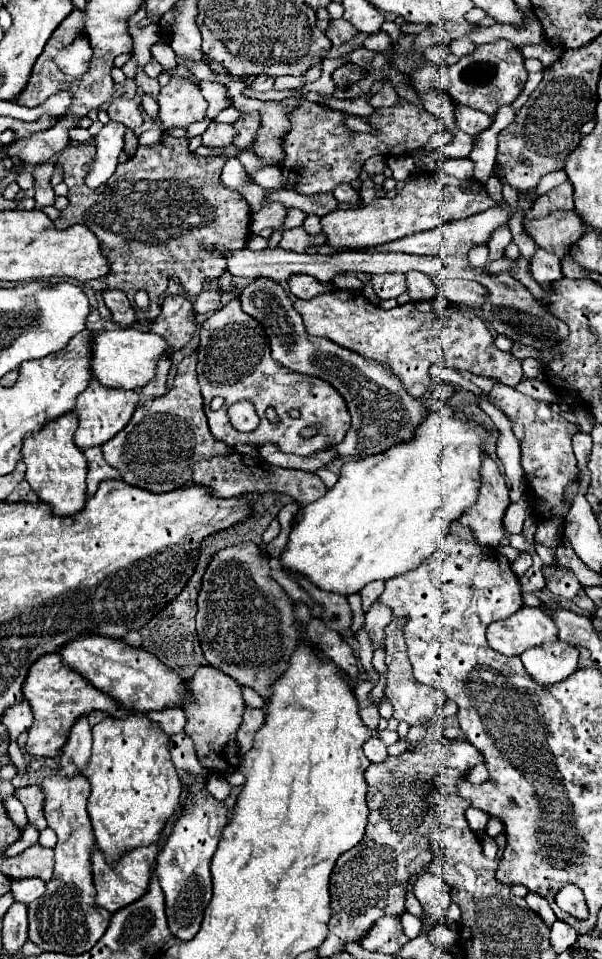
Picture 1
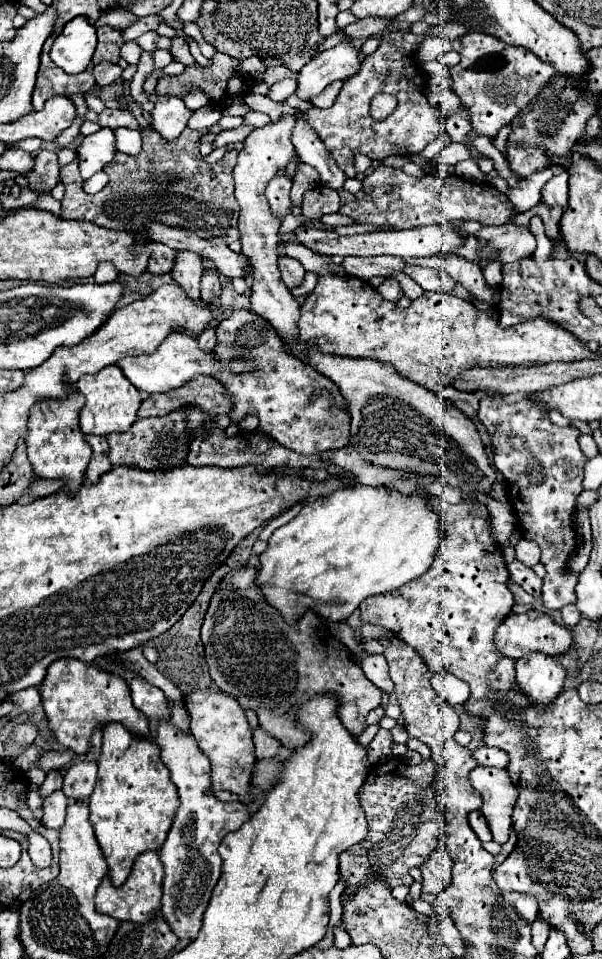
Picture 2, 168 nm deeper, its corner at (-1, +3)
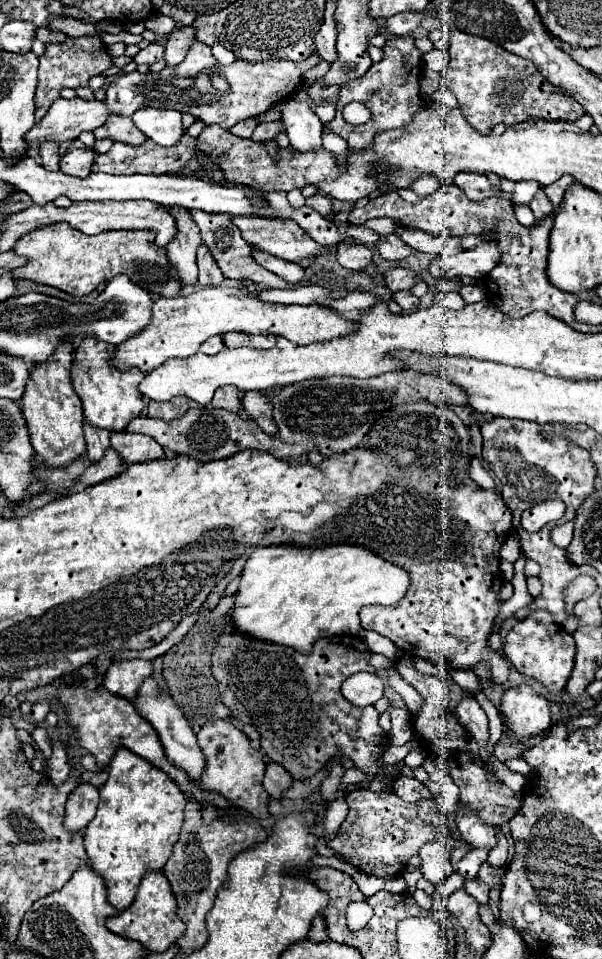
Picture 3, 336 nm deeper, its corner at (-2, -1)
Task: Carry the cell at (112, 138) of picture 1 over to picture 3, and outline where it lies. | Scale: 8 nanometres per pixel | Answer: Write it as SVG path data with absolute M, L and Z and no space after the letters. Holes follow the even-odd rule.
M70 149L60 159L60 171L76 177L88 177L92 173L92 165L98 153L94 149Z

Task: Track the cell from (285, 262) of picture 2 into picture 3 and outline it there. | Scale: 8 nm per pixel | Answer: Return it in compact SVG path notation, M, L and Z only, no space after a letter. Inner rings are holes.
M256 251L256 253L254 253L254 259L256 259L264 269L268 269L268 271L280 275L286 283L298 283L298 281L304 279L304 267L300 267L298 263L272 257L272 255L268 255L266 251Z

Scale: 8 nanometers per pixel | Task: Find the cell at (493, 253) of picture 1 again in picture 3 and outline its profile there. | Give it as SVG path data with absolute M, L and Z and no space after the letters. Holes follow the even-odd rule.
M520 181L520 183L514 183L514 193L512 193L512 203L518 205L528 205L536 191L540 191L540 183L532 183L532 181Z

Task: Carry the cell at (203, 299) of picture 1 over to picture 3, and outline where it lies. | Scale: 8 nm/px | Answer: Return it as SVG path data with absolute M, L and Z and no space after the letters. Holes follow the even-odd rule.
M206 245L198 247L198 269L200 269L200 285L202 287L218 287L224 281L224 275L220 271L220 267L216 265L214 257L210 255Z

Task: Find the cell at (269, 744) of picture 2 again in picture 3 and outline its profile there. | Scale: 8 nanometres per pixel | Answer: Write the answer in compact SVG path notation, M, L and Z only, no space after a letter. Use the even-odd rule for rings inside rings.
M268 759L266 761L266 775L264 775L264 789L268 791L268 795L274 799L280 799L282 791L286 787L290 787L290 783L292 783L292 777L288 775L288 771L282 765Z

